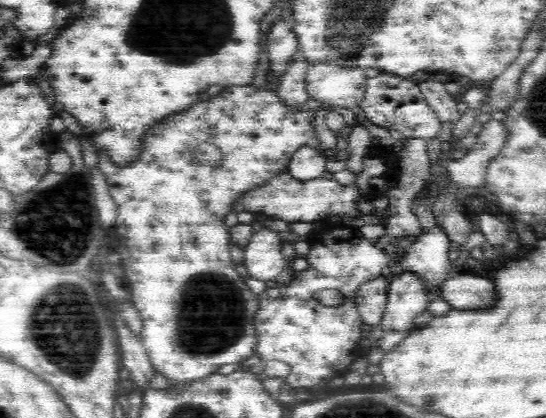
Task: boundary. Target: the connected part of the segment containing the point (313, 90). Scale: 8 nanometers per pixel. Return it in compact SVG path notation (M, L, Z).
M318 63L308 70L305 83L310 99L358 111L366 91L366 73L362 67Z

